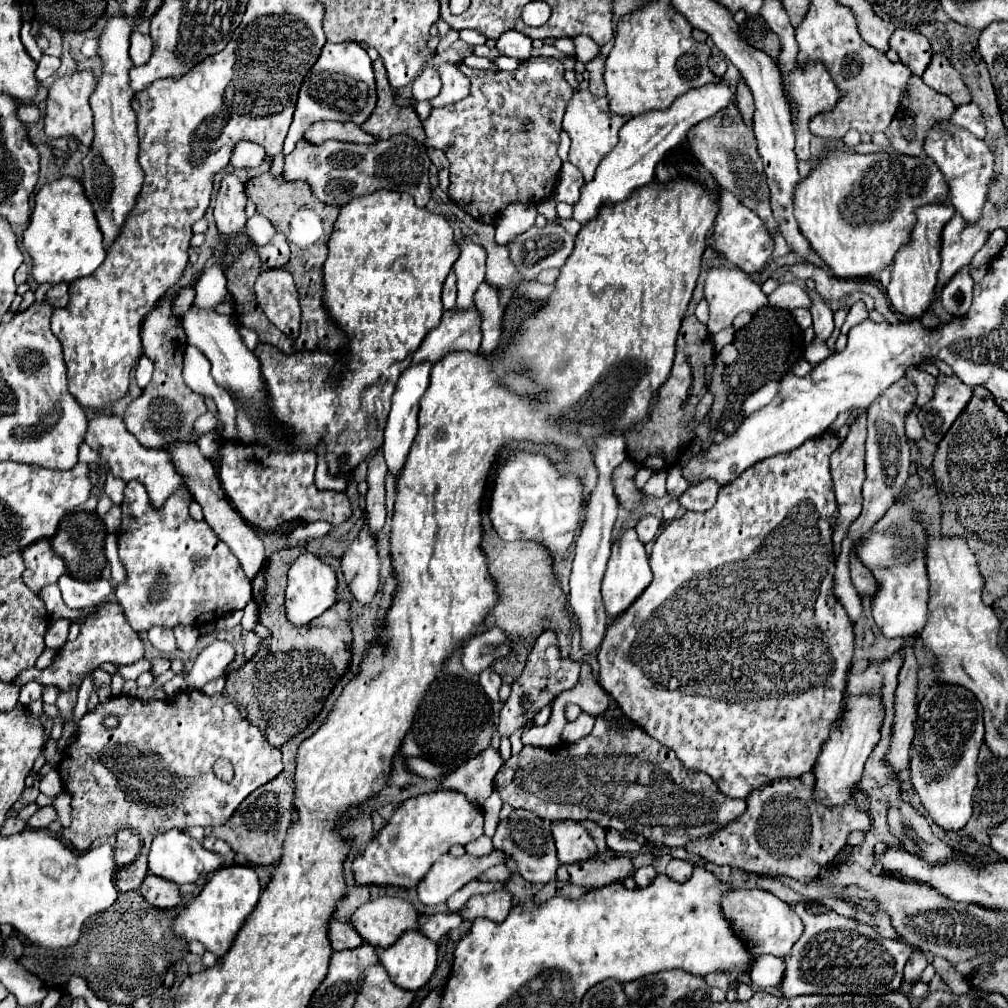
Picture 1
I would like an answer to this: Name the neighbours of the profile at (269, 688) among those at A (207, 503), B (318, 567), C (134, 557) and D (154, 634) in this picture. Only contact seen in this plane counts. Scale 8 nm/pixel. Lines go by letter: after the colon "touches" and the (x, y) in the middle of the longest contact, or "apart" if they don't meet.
A: touches (261, 568)
B: touches (284, 595)
C: touches (251, 589)
D: apart

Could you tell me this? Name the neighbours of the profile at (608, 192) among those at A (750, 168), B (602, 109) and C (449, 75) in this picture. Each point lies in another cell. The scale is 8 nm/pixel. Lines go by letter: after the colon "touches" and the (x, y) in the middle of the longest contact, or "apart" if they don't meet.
A: touches (701, 121)
B: touches (609, 151)
C: apart

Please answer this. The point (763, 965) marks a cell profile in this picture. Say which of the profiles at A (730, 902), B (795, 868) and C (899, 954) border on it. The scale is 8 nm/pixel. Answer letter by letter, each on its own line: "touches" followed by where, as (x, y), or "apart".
A: touches (769, 954)
B: apart
C: touches (784, 972)

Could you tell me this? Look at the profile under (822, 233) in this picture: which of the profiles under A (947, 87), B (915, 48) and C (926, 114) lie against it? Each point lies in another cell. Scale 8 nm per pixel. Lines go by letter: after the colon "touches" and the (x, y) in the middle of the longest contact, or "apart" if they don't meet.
A: apart
B: apart
C: touches (906, 154)

